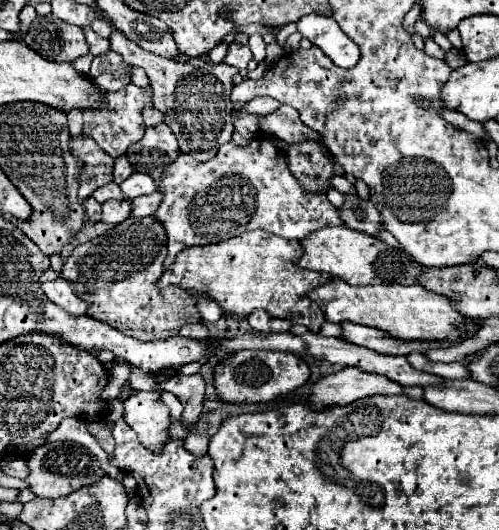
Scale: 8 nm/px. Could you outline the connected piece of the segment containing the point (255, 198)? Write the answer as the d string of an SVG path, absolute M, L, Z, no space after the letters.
M258 135L248 145L238 147L232 143L224 143L216 157L198 163L188 155L180 155L172 165L168 165L162 173L160 191L164 191L164 199L154 213L156 219L160 219L166 227L168 235L168 255L164 259L164 269L170 269L176 255L184 249L198 247L198 245L210 245L228 237L238 237L252 229L264 229L268 233L274 233L278 237L286 239L304 239L310 233L322 229L322 227L342 227L344 221L340 217L340 209L334 207L326 195L306 195L290 175L290 169L286 167L284 151L278 151L280 139L274 135Z

